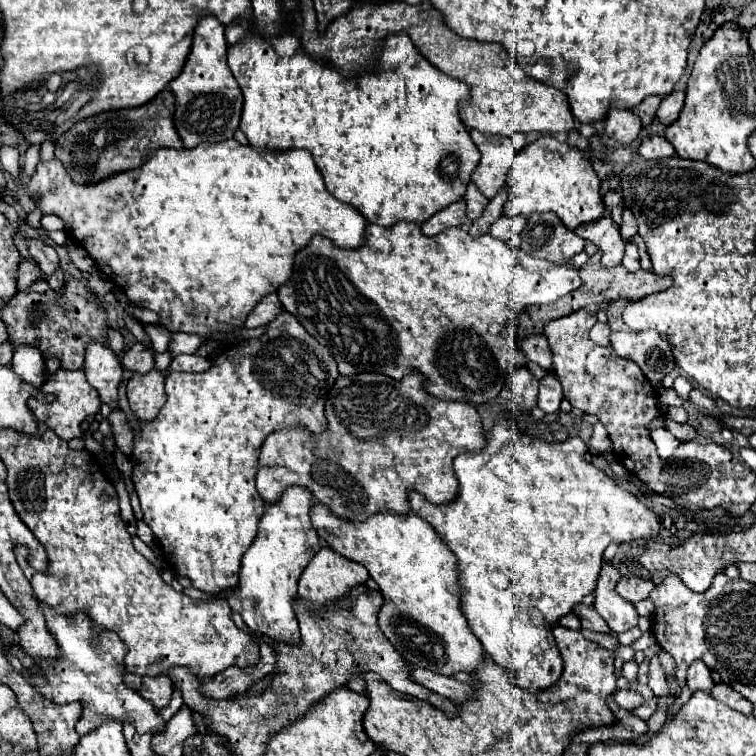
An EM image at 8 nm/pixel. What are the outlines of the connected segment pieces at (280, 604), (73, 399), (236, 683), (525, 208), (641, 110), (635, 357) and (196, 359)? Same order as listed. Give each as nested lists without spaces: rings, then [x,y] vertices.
[[[288,486],[278,502],[264,506],[264,514],[258,520],[258,534],[242,556],[238,592],[225,599],[256,634],[266,634],[284,642],[298,642],[300,638],[292,598],[296,598],[296,582],[302,574],[302,568],[320,548],[318,532],[312,528],[310,520],[312,502],[314,498],[310,490],[304,486]]]
[[[60,368],[52,376],[48,376],[48,380],[42,384],[42,390],[46,394],[54,394],[56,400],[44,404],[44,402],[36,402],[34,398],[30,398],[30,410],[34,410],[34,416],[64,440],[80,438],[82,436],[80,424],[84,422],[84,418],[90,416],[90,414],[96,414],[100,410],[100,396],[86,382],[86,376],[82,374],[82,370],[64,370],[64,368]]]
[[[263,641],[258,642],[258,646],[260,650],[260,662],[258,664],[246,666],[246,668],[238,668],[238,666],[226,668],[224,672],[216,674],[214,678],[210,678],[202,684],[200,690],[204,692],[204,696],[208,696],[208,698],[228,698],[232,694],[246,692],[254,682],[268,676],[274,670],[276,654]]]
[[[540,136],[516,156],[508,172],[508,186],[510,196],[504,204],[504,214],[508,216],[528,216],[532,212],[552,210],[562,218],[566,228],[574,230],[580,224],[596,222],[606,212],[600,198],[600,178],[590,160],[586,160],[578,148],[558,142],[552,136]]]
[[[650,96],[650,98],[644,98],[636,108],[634,108],[634,114],[642,120],[642,126],[648,126],[652,120],[654,120],[654,112],[658,110],[662,98],[658,96]]]
[[[656,330],[612,332],[610,346],[618,356],[636,362],[654,384],[662,382],[662,378],[676,366],[670,344]]]
[[[180,354],[170,364],[170,370],[174,372],[204,372],[206,368],[210,368],[210,362],[196,354]]]

